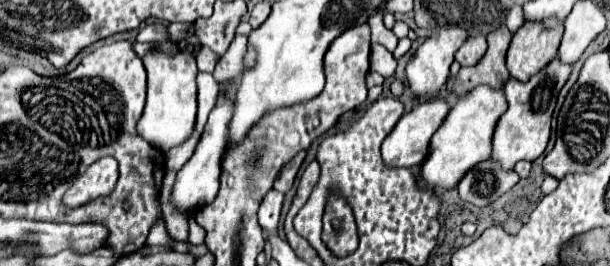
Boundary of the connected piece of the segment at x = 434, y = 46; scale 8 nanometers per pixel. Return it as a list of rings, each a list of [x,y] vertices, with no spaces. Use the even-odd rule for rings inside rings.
[[[440,28],[416,50],[406,66],[406,78],[416,94],[438,94],[450,76],[456,50],[468,38],[464,28]]]

